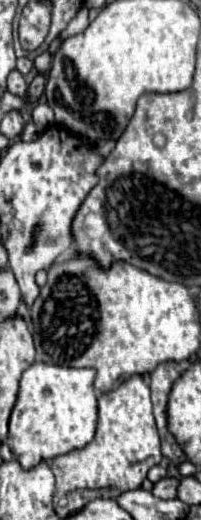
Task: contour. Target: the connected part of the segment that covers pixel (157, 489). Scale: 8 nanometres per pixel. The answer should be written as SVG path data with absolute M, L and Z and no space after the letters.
M162 478L160 482L154 484L152 494L162 500L172 500L172 498L176 498L176 486L178 486L176 478Z

